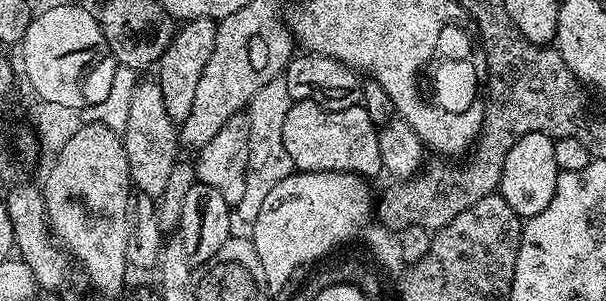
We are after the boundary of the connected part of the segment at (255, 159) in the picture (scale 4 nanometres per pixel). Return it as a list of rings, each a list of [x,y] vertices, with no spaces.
[[[278,77],[270,84],[266,84],[262,92],[255,94],[246,107],[250,120],[250,156],[246,172],[246,192],[234,208],[239,221],[241,218],[244,224],[251,224],[256,219],[258,211],[262,208],[262,200],[266,200],[266,196],[270,196],[270,191],[278,188],[278,184],[282,184],[286,176],[294,173],[290,152],[286,152],[286,144],[282,144],[282,120],[286,120],[286,112],[292,104],[293,100],[283,77]]]

